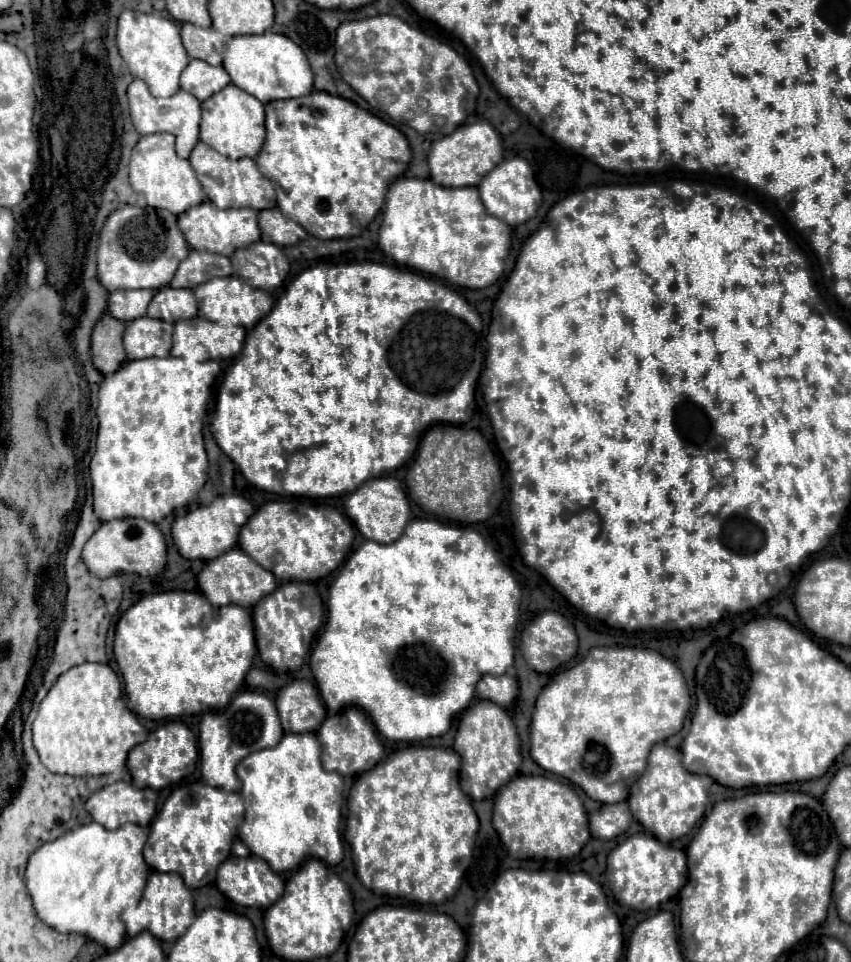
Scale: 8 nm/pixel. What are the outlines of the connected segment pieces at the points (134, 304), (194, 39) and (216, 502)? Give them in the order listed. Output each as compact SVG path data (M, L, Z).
M123 289L109 293L107 311L117 317L119 321L127 323L137 317L143 317L147 311L147 305L153 297L151 289Z
M193 23L181 25L181 39L189 53L189 57L203 59L209 65L219 65L223 59L227 37L223 33L217 33L213 27L203 29Z
M221 495L215 497L209 505L199 505L193 511L187 511L181 517L175 517L171 525L171 535L175 549L185 559L215 559L221 553L233 549L239 539L239 529L255 513L255 507L241 495Z

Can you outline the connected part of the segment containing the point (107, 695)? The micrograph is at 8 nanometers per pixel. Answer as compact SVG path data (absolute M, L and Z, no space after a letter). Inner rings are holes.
M83 663L63 673L33 721L33 745L41 763L61 775L107 775L121 769L131 747L147 739L147 729L125 705L121 681L109 665Z

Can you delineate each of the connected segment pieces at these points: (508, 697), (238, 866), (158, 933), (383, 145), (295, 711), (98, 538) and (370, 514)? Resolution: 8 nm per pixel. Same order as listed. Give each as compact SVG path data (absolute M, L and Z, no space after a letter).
M485 675L477 683L477 697L509 707L517 697L517 679L511 675Z
M249 855L249 857L229 857L229 861L223 861L217 871L217 887L227 899L231 899L237 905L267 909L269 905L273 905L273 901L277 901L277 897L281 897L285 881L277 873L273 873L273 869L269 869L269 865L261 861L261 857Z
M153 871L149 875L145 893L139 901L139 905L131 911L125 913L125 925L127 925L127 935L135 937L141 931L151 931L157 939L163 941L175 941L179 935L185 933L193 917L193 897L191 891L185 887L181 877L177 873L157 873Z
M313 91L299 99L271 101L265 105L267 139L255 157L259 171L275 185L277 207L297 221L307 233L319 239L355 237L377 215L387 193L387 185L403 175L411 161L411 149L405 135L373 113L357 107L349 99Z
M295 679L293 683L285 685L277 693L275 705L285 733L317 731L325 719L325 705L321 695L307 679Z
M113 519L101 523L101 529L93 533L83 549L83 561L89 571L97 577L109 577L121 571L139 573L139 575L155 575L165 567L165 539L159 527L145 519Z
M377 477L377 479L365 481L359 489L347 495L345 513L365 539L371 539L377 543L393 543L397 537L401 537L409 521L411 509L409 509L409 501L403 491L403 485L395 477Z

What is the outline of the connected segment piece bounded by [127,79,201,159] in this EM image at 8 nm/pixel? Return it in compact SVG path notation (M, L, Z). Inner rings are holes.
M133 79L127 87L127 97L129 97L129 111L135 129L141 135L151 135L151 133L173 133L177 137L177 155L187 159L189 153L193 151L195 143L199 141L199 123L201 123L201 103L197 97L191 93L179 89L175 95L167 99L157 99L149 93L147 85L141 79Z

